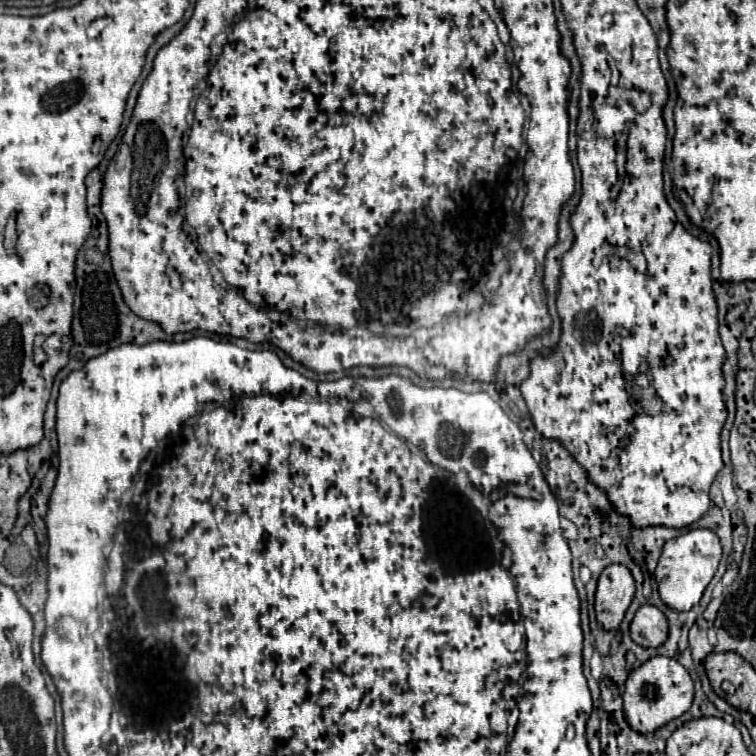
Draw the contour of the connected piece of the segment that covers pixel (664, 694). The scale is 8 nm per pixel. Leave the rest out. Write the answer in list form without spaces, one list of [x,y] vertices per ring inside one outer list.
[[[652,657],[634,669],[626,679],[624,719],[636,733],[654,733],[658,727],[686,713],[694,699],[694,683],[688,671],[672,657]]]

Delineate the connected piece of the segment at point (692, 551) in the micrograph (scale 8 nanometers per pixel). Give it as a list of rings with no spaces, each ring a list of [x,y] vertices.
[[[692,529],[680,537],[666,541],[654,573],[658,581],[660,599],[666,603],[666,607],[674,611],[690,611],[694,605],[698,605],[706,585],[710,583],[718,569],[720,553],[722,553],[720,541],[716,533],[712,533],[710,529]]]

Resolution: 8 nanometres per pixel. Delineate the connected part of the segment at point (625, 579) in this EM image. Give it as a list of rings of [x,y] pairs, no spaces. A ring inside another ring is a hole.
[[[608,565],[598,579],[596,589],[596,619],[606,631],[618,629],[626,609],[634,597],[634,577],[624,565]]]

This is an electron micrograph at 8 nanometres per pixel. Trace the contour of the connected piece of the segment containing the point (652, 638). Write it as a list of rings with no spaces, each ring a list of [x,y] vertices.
[[[644,605],[636,611],[630,623],[632,641],[642,647],[660,647],[668,637],[668,621],[654,605]]]

